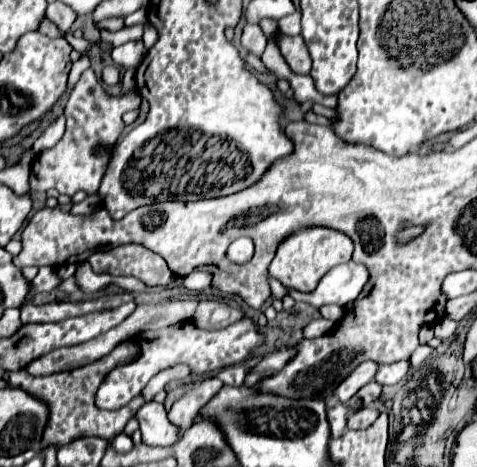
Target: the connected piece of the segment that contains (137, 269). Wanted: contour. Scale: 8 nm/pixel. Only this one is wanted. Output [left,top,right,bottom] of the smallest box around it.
[89,245,175,287]

